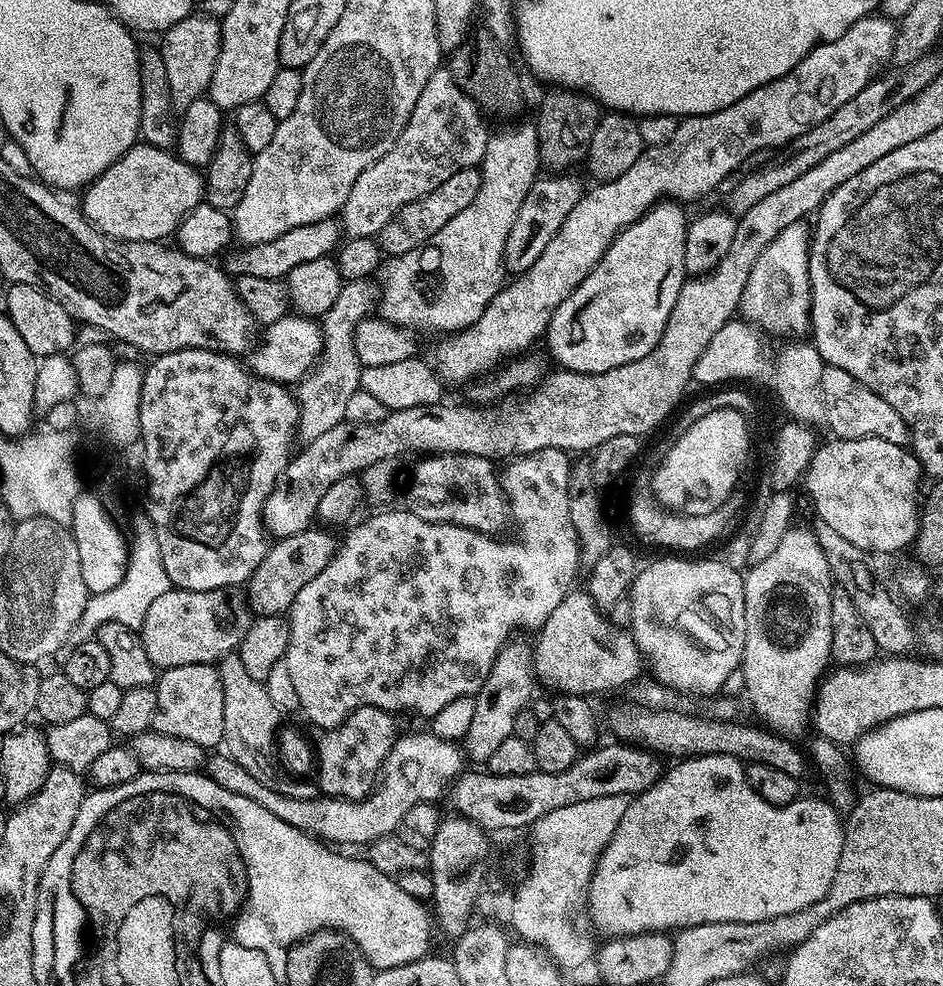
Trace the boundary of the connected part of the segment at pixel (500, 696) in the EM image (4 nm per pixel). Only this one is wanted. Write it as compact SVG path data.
M509 639L501 648L496 660L492 663L492 669L482 686L476 691L474 702L474 718L470 730L462 741L462 751L473 765L487 765L490 754L498 750L498 745L506 742L506 738L513 736L514 718L518 718L521 710L529 707L532 700L532 684L534 685L534 669L532 658L534 648L531 643L524 640Z

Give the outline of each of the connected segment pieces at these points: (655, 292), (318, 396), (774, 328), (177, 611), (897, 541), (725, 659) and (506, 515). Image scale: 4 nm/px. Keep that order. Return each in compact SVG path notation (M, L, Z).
M661 202L655 204L651 210L642 218L638 218L629 228L624 228L614 238L614 242L606 250L606 254L602 254L602 258L596 264L595 270L588 275L583 282L577 286L570 294L570 298L566 298L566 302L562 302L558 306L558 310L554 310L554 314L548 323L548 331L546 333L546 341L548 340L548 348L552 351L551 359L557 360L561 369L570 372L605 372L606 370L614 370L618 366L622 366L626 362L634 362L638 358L646 358L646 354L650 354L650 350L654 350L654 346L658 346L658 342L662 338L662 334L668 325L670 318L670 310L674 310L674 302L678 302L678 294L682 290L686 273L684 270L684 243L686 242L686 234L688 233L689 217L684 217L684 212L679 203Z
M350 280L345 282L334 306L326 310L326 314L319 321L320 331L323 334L323 350L316 367L300 381L296 388L299 408L299 422L297 433L303 441L318 438L331 427L345 421L348 399L354 391L360 388L361 366L358 362L357 351L354 350L354 330L366 319L368 312L377 307L378 288L372 280Z
M801 222L786 226L768 246L758 254L750 266L750 278L738 309L739 315L757 329L768 332L789 332L789 337L800 338L809 331L812 322L812 283L810 282L810 228Z
M172 588L156 598L150 603L145 620L138 629L140 641L142 646L146 646L150 662L154 662L160 670L191 664L215 665L220 657L237 651L250 623L250 609L243 595L232 595L236 594L229 594L222 588L213 592L187 592L181 588Z
M873 436L870 438L854 438L853 440L832 438L829 441L829 444L821 443L817 447L812 460L808 463L807 471L802 477L802 484L808 487L808 496L812 499L813 506L816 507L815 515L822 522L826 522L826 526L831 526L837 534L842 534L842 538L854 542L854 546L858 546L866 554L873 554L872 552L900 552L903 548L911 549L915 545L916 535L920 529L920 514L922 511L922 488L920 492L922 469L915 452L909 450L905 445L886 442L886 438L874 438Z
M668 558L672 560L656 560L653 564L648 564L639 569L636 574L636 580L631 586L630 589L630 599L632 602L632 625L630 627L630 631L632 633L632 637L636 640L636 645L638 646L638 650L640 651L640 655L645 657L647 663L650 665L650 672L652 668L652 672L657 681L663 684L666 688L671 688L673 692L677 694L683 694L683 692L712 692L708 694L716 694L720 687L723 686L724 683L727 682L728 679L732 676L732 671L739 669L741 667L743 658L744 658L744 647L746 646L746 602L744 601L744 578L743 575L739 571L731 569L730 566L724 565L722 562L716 560L715 558L709 558L709 560L696 560L700 558Z
M457 452L443 454L430 454L420 460L412 468L412 477L408 480L408 489L403 489L403 507L413 512L418 518L435 524L453 524L469 528L475 532L485 534L500 534L504 527L509 527L510 513L508 511L508 498L500 486L500 476L491 459L486 456L467 456Z

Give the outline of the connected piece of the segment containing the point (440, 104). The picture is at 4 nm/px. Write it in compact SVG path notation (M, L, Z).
M444 70L432 76L426 86L422 86L422 94L418 94L418 102L414 102L414 110L394 146L373 165L363 170L354 182L353 189L345 199L344 205L338 212L338 219L343 225L342 232L348 238L379 237L382 226L390 222L399 208L406 202L414 202L434 190L434 186L442 186L446 178L458 174L458 170L475 168L486 154L486 146L490 139L490 128L484 125L485 113L479 104L467 96L452 80L452 73Z

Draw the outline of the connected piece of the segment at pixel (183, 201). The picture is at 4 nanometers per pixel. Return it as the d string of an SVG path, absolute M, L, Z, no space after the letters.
M137 142L83 189L82 211L111 240L163 241L205 199L204 177L167 148Z

